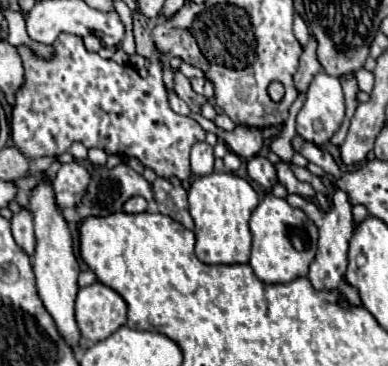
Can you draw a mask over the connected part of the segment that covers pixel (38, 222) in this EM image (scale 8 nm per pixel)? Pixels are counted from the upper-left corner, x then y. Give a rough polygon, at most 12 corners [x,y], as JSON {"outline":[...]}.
{"outline":[[52,182],[32,192],[38,294],[76,350],[80,264]]}

